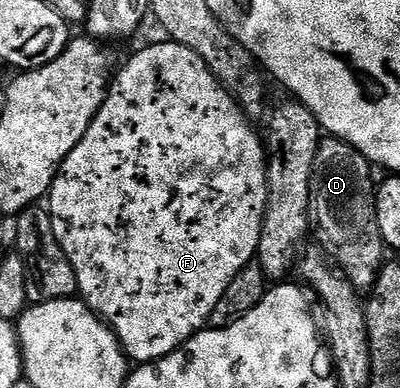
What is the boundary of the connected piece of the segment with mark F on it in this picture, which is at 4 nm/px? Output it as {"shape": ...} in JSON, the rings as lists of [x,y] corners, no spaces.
{"shape":[[[161,40],[155,46],[146,46],[139,54],[130,58],[122,71],[113,75],[108,93],[98,114],[92,120],[84,140],[72,148],[70,155],[62,162],[62,168],[54,178],[48,195],[48,209],[56,240],[68,256],[76,272],[78,294],[83,302],[113,330],[118,343],[126,352],[131,363],[154,362],[168,356],[188,341],[209,323],[210,313],[216,308],[224,288],[232,284],[232,276],[240,272],[249,262],[255,261],[262,221],[266,215],[268,184],[266,183],[266,148],[263,139],[253,130],[251,119],[238,108],[230,93],[214,78],[204,60],[178,42]]]}

